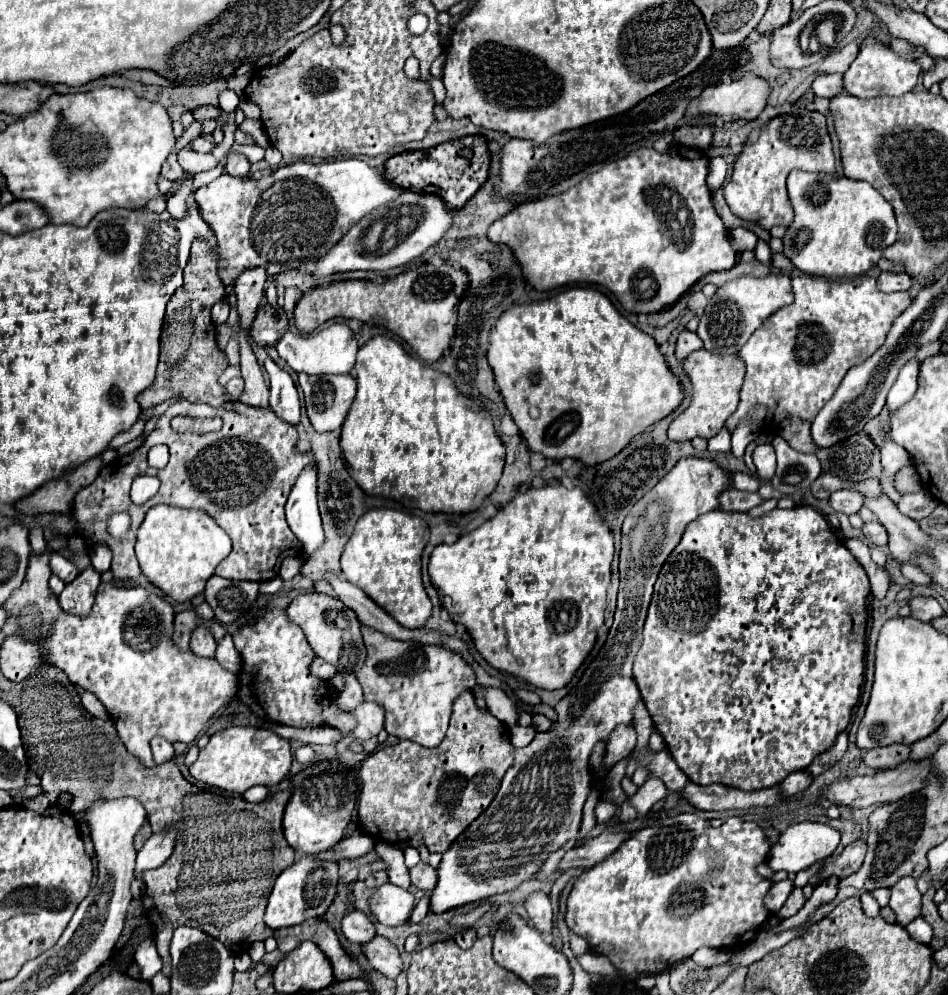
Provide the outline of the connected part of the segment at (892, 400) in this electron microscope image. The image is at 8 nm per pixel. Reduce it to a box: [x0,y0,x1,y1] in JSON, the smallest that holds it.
[886,358,920,412]

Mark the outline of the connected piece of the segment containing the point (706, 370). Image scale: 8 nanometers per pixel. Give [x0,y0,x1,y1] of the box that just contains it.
[668,348,744,442]

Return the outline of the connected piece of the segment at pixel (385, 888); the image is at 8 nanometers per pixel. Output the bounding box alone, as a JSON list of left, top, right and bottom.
[368,882,414,926]

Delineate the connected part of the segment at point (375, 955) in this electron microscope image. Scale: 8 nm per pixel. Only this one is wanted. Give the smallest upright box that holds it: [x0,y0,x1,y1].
[362,936,402,978]

